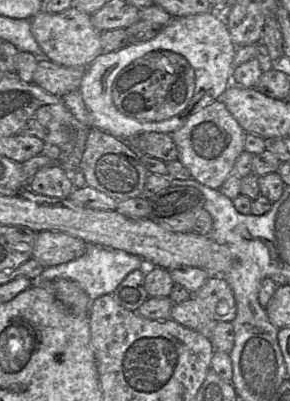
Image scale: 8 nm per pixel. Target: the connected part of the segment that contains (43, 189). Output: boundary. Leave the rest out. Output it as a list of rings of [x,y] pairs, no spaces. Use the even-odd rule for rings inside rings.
[[[55,164],[36,173],[30,180],[28,189],[39,195],[68,198],[75,189],[75,182],[59,164]]]

